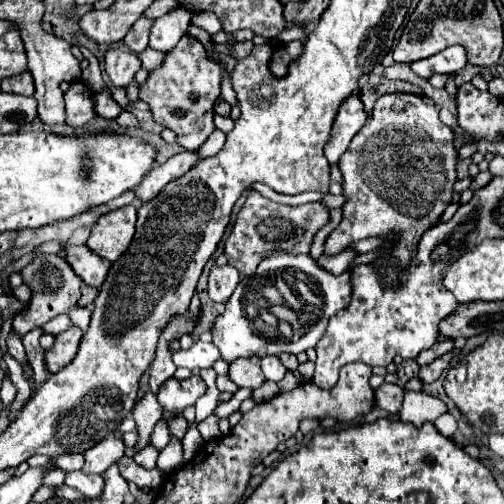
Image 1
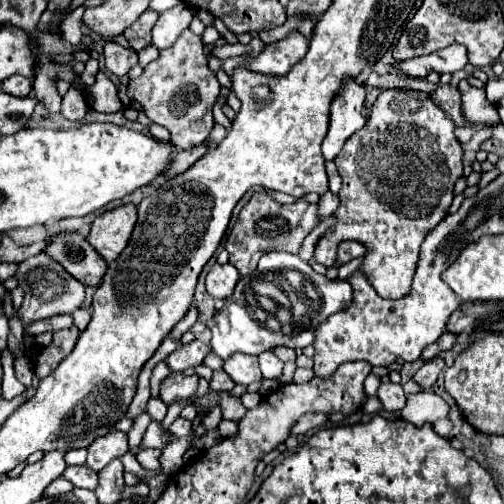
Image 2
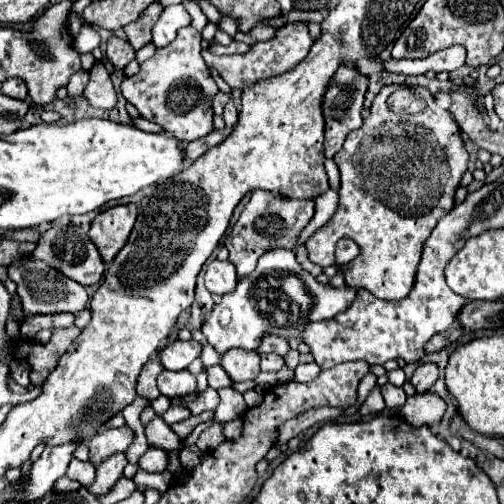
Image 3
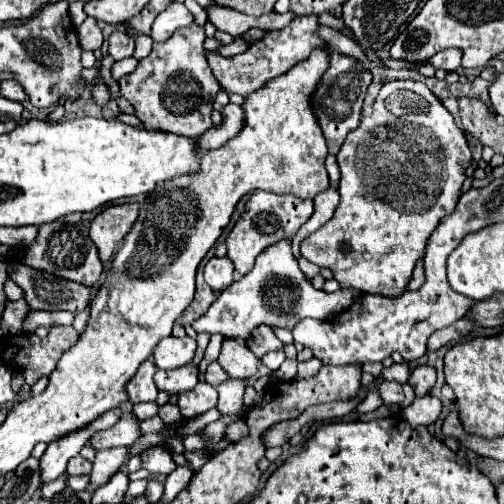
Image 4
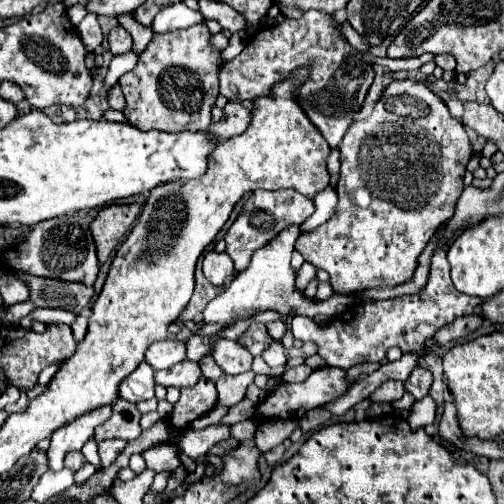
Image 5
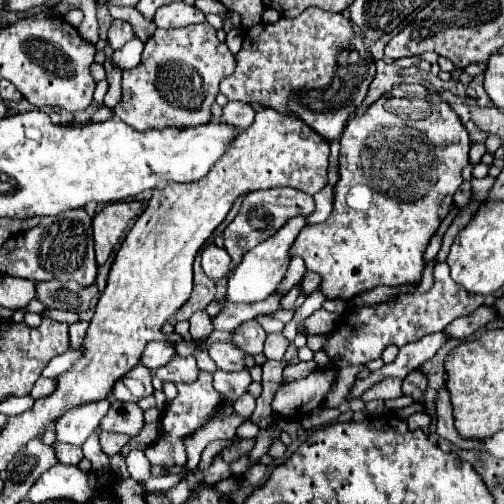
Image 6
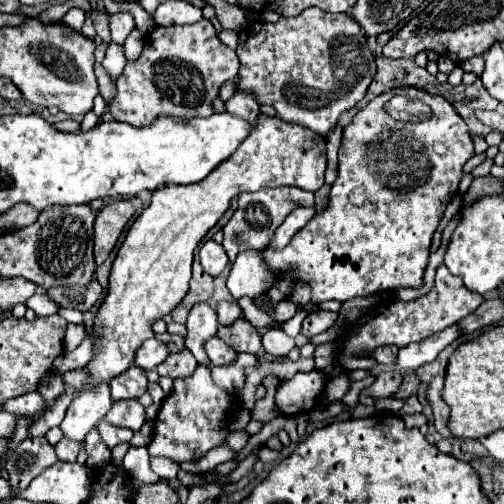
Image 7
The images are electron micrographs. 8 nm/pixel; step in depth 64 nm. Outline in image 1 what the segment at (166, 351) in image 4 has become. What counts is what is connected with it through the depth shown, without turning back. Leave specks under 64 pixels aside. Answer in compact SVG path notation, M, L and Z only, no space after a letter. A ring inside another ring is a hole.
M196 340L188 350L178 350L172 354L172 362L178 368L188 368L188 370L212 368L216 358L220 358L220 352L216 352L216 346L212 342L206 344L200 340Z

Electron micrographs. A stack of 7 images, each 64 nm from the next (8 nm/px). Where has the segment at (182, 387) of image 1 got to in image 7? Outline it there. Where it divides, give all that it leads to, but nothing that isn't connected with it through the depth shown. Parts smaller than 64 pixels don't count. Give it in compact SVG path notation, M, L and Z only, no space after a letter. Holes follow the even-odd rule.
M188 348L180 350L180 352L170 352L168 358L164 360L164 364L158 364L156 370L160 376L170 376L170 378L184 378L190 376L196 368L196 358L192 356L192 352Z

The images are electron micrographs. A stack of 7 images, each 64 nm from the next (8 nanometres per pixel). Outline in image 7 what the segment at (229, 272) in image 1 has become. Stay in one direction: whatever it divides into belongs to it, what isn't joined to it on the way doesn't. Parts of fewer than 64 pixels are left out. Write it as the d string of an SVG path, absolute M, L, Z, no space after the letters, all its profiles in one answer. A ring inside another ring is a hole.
M206 240L198 254L200 254L200 262L202 262L204 270L210 276L218 276L228 264L228 256L226 256L222 244L216 244L214 240Z

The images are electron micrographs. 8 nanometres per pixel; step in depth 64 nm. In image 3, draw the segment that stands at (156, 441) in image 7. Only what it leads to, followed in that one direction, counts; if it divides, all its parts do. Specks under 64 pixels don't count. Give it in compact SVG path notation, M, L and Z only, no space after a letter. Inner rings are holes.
M206 388L192 402L186 402L182 406L188 408L192 414L200 414L204 410L216 410L216 406L218 406L218 392L214 388ZM148 448L138 460L138 466L146 472L164 472L168 470L168 464L170 464L168 452L158 450L158 448Z

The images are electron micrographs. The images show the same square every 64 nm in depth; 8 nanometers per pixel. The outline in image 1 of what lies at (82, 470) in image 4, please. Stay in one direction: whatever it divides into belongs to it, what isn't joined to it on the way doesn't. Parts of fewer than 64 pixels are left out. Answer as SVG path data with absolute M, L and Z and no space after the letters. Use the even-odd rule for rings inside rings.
M74 470L66 472L64 484L78 488L88 498L96 498L100 494L100 488L104 488L104 478L96 474L84 474L82 470Z

